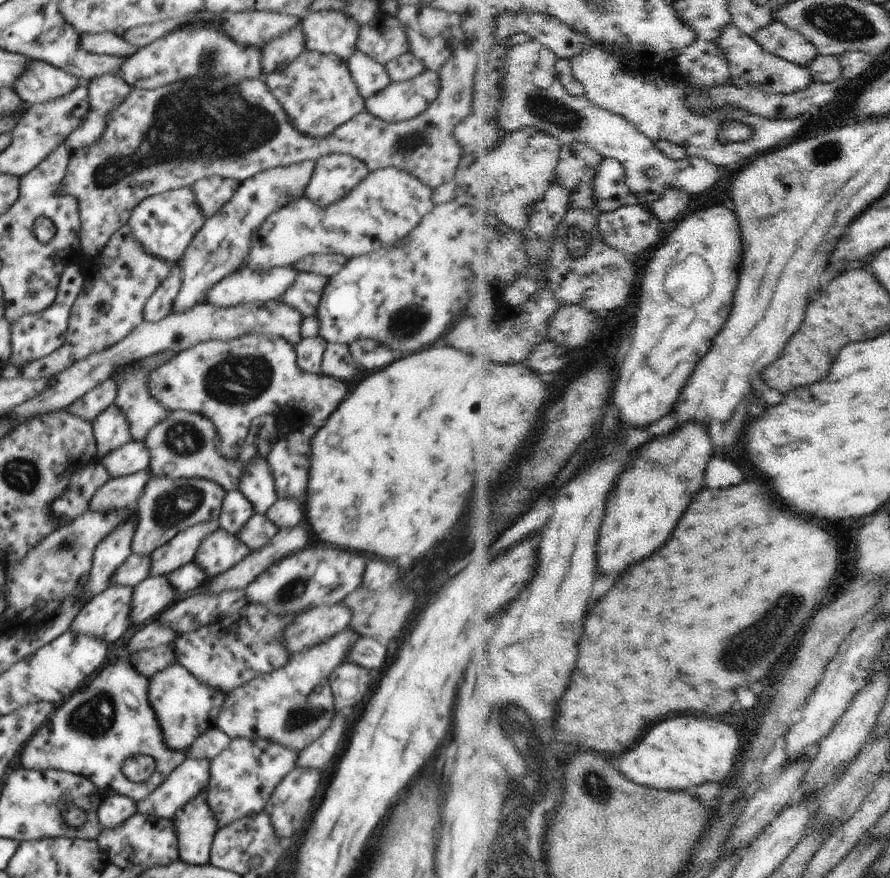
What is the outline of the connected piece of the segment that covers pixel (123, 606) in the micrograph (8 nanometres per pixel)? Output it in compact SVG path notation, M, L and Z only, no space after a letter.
M109 585L84 605L72 620L70 627L84 636L102 638L109 645L120 640L132 625L130 620L130 602L134 588L132 586Z

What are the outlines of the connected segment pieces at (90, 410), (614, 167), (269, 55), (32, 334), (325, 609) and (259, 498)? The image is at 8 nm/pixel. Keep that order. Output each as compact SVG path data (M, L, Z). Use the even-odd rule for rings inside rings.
M112 376L112 378L104 380L102 384L98 384L96 388L89 390L82 398L78 398L78 400L69 404L65 409L72 416L93 422L99 414L102 414L112 405L117 395L116 390L118 390L118 384L116 384L116 378Z
M615 158L604 160L594 186L596 186L594 198L598 202L600 213L614 212L634 199L632 188L628 184L628 170Z
M302 22L290 30L282 32L274 40L270 40L262 51L263 76L272 74L272 72L288 66L290 62L294 62L304 52L305 46L306 36L304 36Z
M82 264L68 265L64 269L58 285L58 294L48 308L42 312L20 316L18 320L10 323L12 356L10 356L9 361L12 364L24 364L24 362L44 358L58 350L61 344L64 344L64 334L67 332L70 310L77 300L80 290L82 290L82 284L84 284L81 266Z
M341 602L301 612L284 630L282 636L288 656L306 652L312 646L336 636L338 632L344 632L349 627L351 616L352 612L348 610L348 606Z
M256 456L244 466L238 489L250 501L256 513L265 514L269 510L279 498L268 458Z

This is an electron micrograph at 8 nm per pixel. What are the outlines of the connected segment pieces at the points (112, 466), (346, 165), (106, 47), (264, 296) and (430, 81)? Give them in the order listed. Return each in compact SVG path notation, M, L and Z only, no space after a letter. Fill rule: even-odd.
M131 440L108 452L101 460L111 478L130 476L142 470L149 470L150 452L143 442Z
M328 154L316 162L305 197L320 208L330 206L352 192L368 174L368 167L358 158L348 154Z
M86 32L80 34L80 48L84 52L126 58L134 54L139 48L134 48L130 42L124 42L113 32Z
M243 266L222 278L218 284L214 284L208 290L208 296L204 296L204 298L206 298L208 306L218 306L220 308L252 304L253 302L278 301L278 298L286 292L286 288L294 284L298 274L298 270L292 267L274 267L264 270L264 268L248 268L248 266Z
M425 69L410 80L390 82L384 90L366 98L365 110L389 123L410 120L438 98L439 90L439 73Z

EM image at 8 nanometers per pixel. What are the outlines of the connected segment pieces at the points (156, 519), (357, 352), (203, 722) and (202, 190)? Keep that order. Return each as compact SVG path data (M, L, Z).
M152 475L137 502L138 524L131 542L131 551L138 556L150 556L186 528L200 522L219 520L226 493L219 484L206 479L172 479Z
M368 338L356 340L349 345L349 350L352 352L358 372L374 372L394 362L392 350L380 344L378 340L368 340Z
M168 666L166 670L154 674L150 678L150 704L160 720L160 726L164 728L164 736L168 738L168 746L182 750L188 748L194 740L194 728L200 732L216 726L216 716L220 714L222 704L227 696L222 690L210 688L208 684L202 684L198 678L194 678L184 666Z
M210 176L195 182L192 192L202 216L206 219L212 218L234 196L234 191L240 186L238 180L222 176Z

